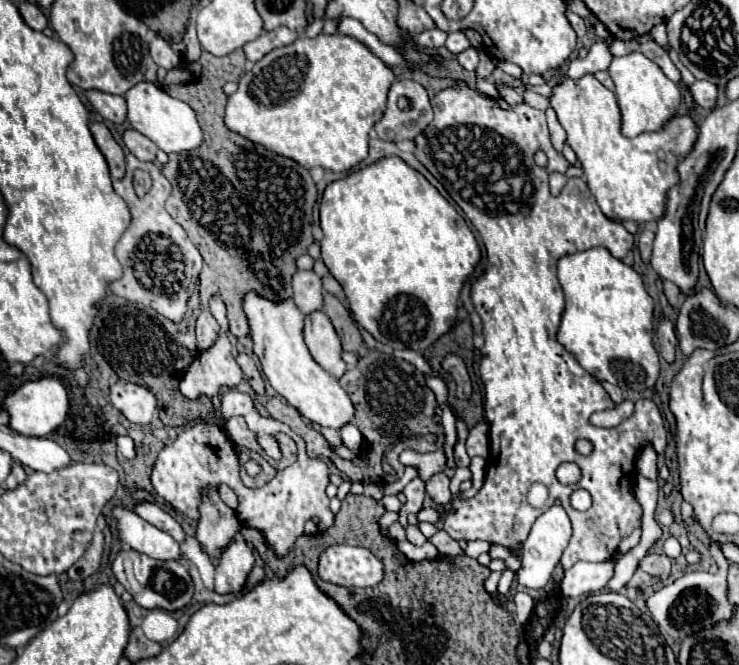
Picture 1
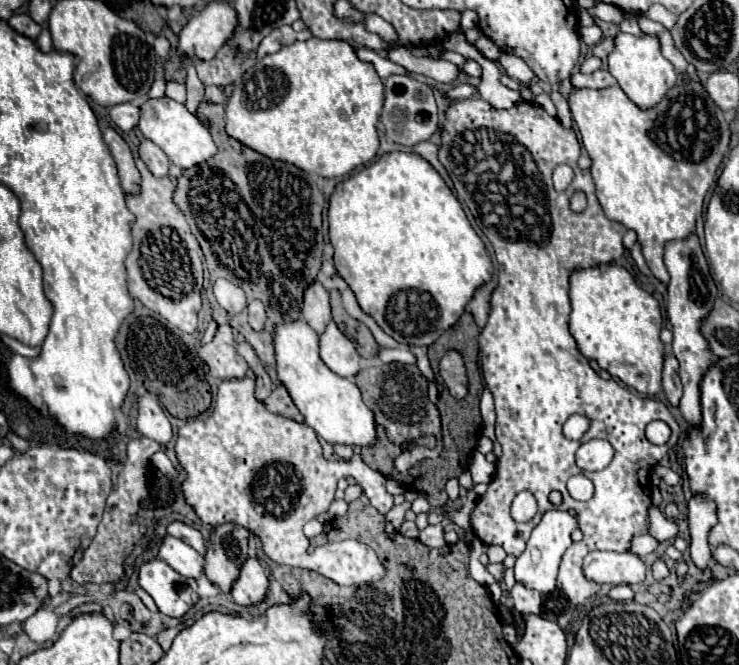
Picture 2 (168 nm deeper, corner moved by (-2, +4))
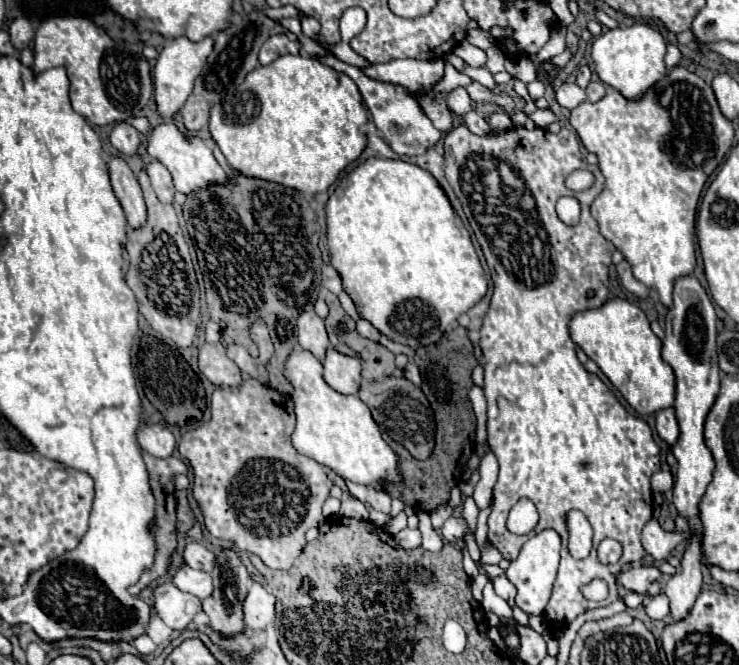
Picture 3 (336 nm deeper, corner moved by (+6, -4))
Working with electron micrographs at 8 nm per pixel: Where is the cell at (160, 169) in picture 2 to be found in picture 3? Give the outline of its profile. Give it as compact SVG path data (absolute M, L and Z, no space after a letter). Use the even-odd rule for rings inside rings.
M152 162L152 164L148 164L146 172L148 172L150 180L152 180L152 188L154 188L158 200L164 202L164 204L172 204L176 188L172 184L172 176L170 176L168 168L164 164L160 164L160 162Z

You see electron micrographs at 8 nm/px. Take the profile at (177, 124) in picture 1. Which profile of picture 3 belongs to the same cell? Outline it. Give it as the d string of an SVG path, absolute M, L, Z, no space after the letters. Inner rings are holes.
M162 122L158 128L150 132L150 142L148 142L148 154L156 160L160 160L172 174L174 186L182 194L192 194L196 190L208 188L210 184L224 186L228 184L228 174L224 168L216 162L210 146L200 140L200 138L188 138L184 136L172 122Z

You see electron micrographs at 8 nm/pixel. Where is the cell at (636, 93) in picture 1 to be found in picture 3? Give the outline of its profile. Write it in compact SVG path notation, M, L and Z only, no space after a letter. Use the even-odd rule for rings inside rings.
M646 24L618 26L612 30L606 30L592 44L592 60L600 80L616 88L622 96L630 100L640 98L652 84L662 80L662 76L666 74L664 54L666 54L666 42L662 34L652 30Z

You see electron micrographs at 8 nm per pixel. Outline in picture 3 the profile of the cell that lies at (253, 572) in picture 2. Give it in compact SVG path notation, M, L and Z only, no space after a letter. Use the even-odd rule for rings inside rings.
M252 584L244 600L244 622L246 628L264 630L274 620L274 602L276 598L266 592L262 584Z

